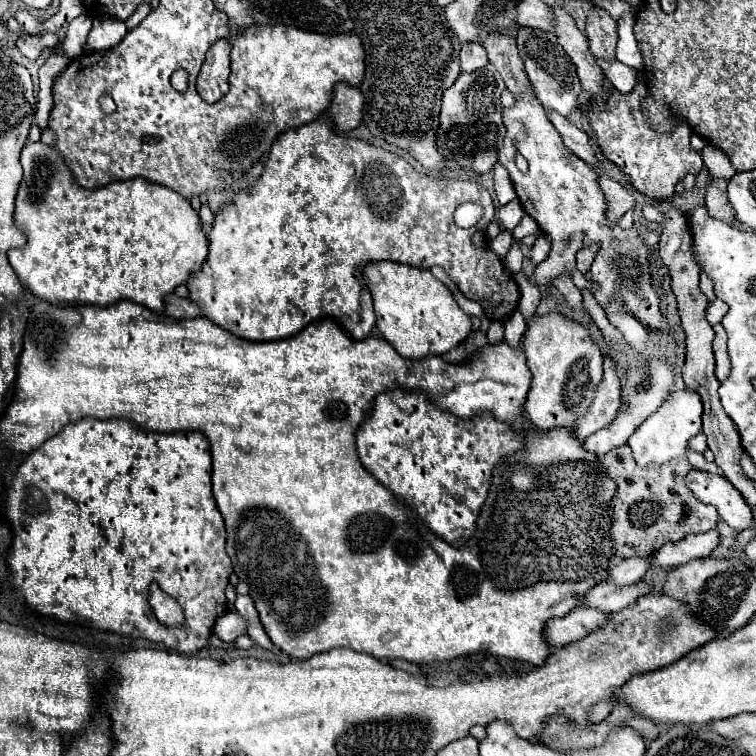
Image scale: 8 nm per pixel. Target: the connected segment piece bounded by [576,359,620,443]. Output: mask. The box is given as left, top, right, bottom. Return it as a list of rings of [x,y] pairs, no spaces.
[[[604,361],[604,379],[596,387],[596,399],[584,417],[578,419],[576,439],[582,443],[592,433],[608,427],[620,409],[620,381],[616,377],[614,361]]]

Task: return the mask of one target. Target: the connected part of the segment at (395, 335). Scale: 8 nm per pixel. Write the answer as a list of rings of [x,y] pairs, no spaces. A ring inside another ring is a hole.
[[[378,261],[364,267],[364,279],[370,295],[374,293],[378,331],[404,359],[444,355],[456,349],[472,333],[470,317],[462,313],[448,287],[444,287],[430,271],[392,261]]]

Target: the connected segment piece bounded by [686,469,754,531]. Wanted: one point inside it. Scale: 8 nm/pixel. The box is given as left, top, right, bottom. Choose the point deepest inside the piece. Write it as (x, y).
(709, 488)

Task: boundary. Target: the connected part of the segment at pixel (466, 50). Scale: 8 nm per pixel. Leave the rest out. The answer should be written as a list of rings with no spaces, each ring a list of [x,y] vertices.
[[[466,43],[460,49],[460,69],[462,73],[474,73],[488,63],[486,49],[480,43]]]

